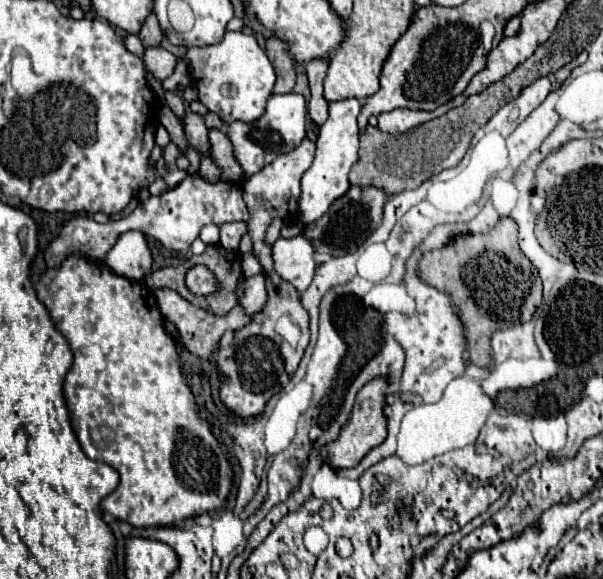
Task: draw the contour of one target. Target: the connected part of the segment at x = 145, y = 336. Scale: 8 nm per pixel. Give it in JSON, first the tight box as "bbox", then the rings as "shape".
{"bbox":[35,258,231,528],"shape":[[[67,258],[67,262],[63,262],[63,266],[59,270],[47,270],[41,276],[39,284],[35,286],[35,290],[37,290],[39,300],[47,306],[55,328],[67,338],[67,342],[69,342],[69,346],[73,350],[73,356],[75,356],[73,366],[71,366],[71,370],[69,370],[69,374],[65,378],[63,390],[65,390],[65,400],[67,400],[67,408],[69,408],[69,414],[71,414],[71,422],[73,422],[73,430],[77,434],[77,440],[79,440],[83,452],[91,460],[99,460],[99,462],[109,464],[121,476],[119,486],[101,500],[99,508],[103,512],[109,512],[111,516],[131,524],[131,526],[145,528],[145,526],[179,524],[179,522],[183,522],[187,518],[193,518],[193,516],[197,516],[201,512],[209,512],[209,510],[215,510],[217,506],[221,506],[225,502],[227,494],[229,494],[229,488],[231,488],[231,462],[227,460],[227,454],[219,446],[217,438],[211,434],[207,420],[199,416],[199,408],[195,404],[191,388],[187,386],[185,376],[183,376],[183,372],[179,368],[181,362],[179,362],[179,354],[177,354],[177,344],[175,344],[173,336],[163,326],[163,316],[161,316],[161,312],[157,308],[153,292],[147,286],[143,286],[143,284],[139,284],[135,280],[127,280],[123,276],[113,274],[103,264],[95,266],[95,262],[83,262],[83,258]]]}

